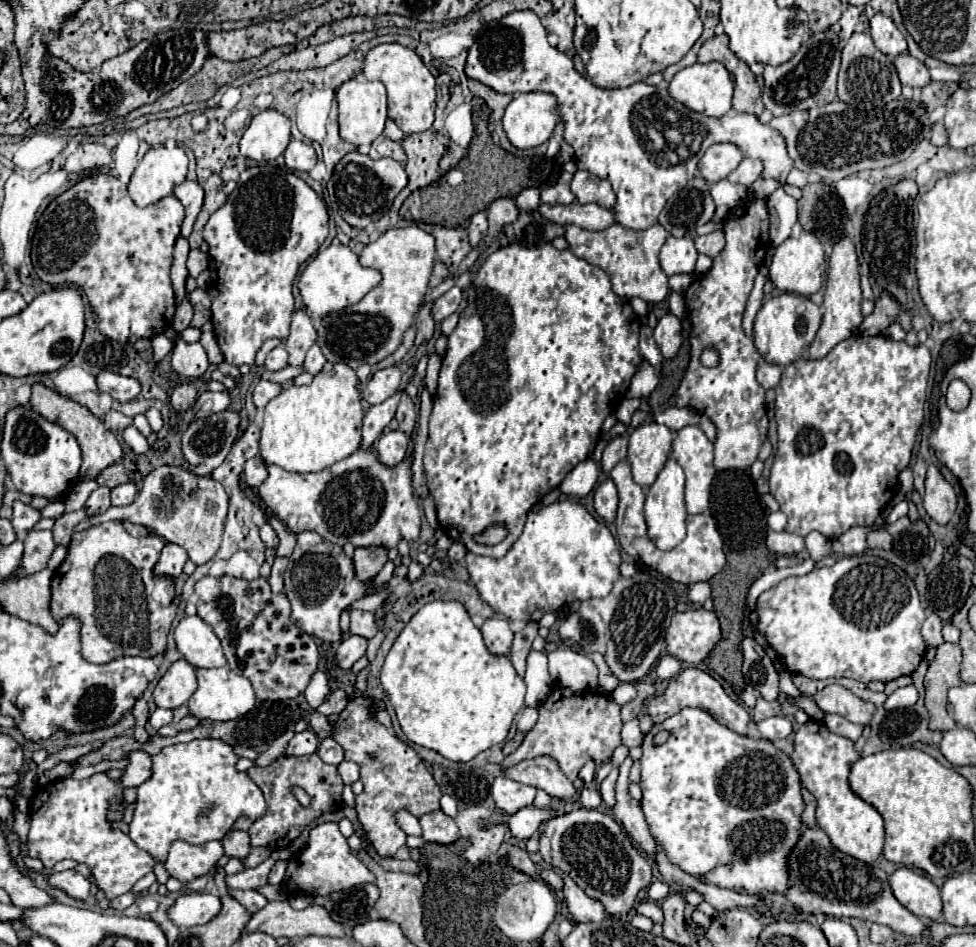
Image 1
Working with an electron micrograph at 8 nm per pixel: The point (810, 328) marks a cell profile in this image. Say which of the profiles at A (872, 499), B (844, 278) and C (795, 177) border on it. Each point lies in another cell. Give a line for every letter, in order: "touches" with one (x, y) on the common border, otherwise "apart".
A: touches (794, 361)
B: touches (818, 329)
C: apart

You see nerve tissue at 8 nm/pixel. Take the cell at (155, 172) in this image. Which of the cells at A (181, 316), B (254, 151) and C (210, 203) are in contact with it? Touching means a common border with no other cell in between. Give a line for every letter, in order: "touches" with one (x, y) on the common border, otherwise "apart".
A: apart
B: apart
C: apart

